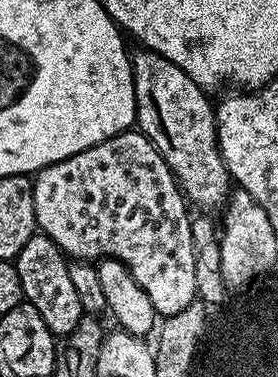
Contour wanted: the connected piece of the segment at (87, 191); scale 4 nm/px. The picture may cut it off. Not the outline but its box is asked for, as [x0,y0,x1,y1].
[31,130,197,317]

